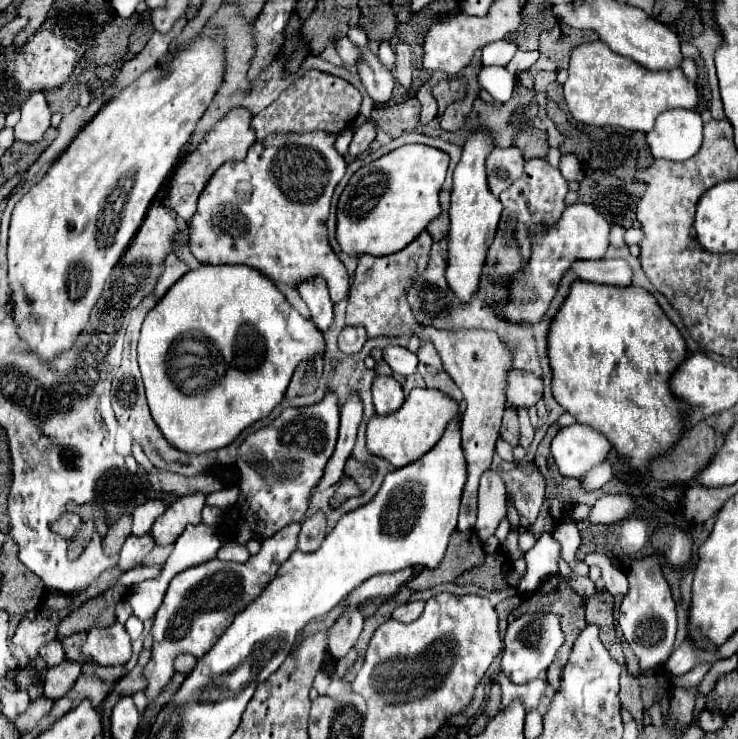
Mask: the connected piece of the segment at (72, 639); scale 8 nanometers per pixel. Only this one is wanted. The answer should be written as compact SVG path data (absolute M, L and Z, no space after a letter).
M74 633L74 635L66 637L66 639L62 641L66 659L70 659L70 661L78 661L78 663L90 661L88 657L82 655L82 645L84 645L84 641L86 641L86 633Z

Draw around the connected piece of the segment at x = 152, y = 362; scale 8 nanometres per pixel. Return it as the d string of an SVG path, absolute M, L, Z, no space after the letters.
M200 265L198 269L188 271L186 275L182 275L168 291L166 295L156 303L156 307L146 315L144 323L142 323L142 331L140 331L140 341L138 341L138 365L142 371L142 379L144 379L144 387L146 387L146 397L148 397L148 405L150 405L150 413L154 423L158 425L158 429L162 431L162 435L166 437L166 441L170 445L174 445L176 449L182 449L182 453L194 453L194 455L202 455L202 453L212 453L218 449L228 447L246 427L254 425L256 421L266 419L274 407L284 399L286 387L292 379L294 369L302 363L302 361L310 361L314 357L324 357L326 353L326 341L322 331L316 329L316 325L310 319L304 319L288 301L286 297L278 291L278 287L266 277L262 275L258 269L252 269L248 265Z

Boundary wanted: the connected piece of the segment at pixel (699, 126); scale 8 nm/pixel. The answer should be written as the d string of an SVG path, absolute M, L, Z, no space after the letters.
M668 109L658 115L646 141L656 159L686 161L698 153L702 137L704 121L698 111Z

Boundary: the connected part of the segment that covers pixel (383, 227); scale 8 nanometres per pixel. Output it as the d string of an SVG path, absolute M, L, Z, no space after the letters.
M404 145L372 161L370 165L364 165L362 169L358 169L348 181L338 201L336 239L342 251L354 257L364 255L364 253L366 255L390 255L390 253L404 249L410 241L414 241L428 227L428 223L434 221L440 213L438 195L440 195L440 189L442 189L446 171L448 171L448 161L450 161L448 153L436 147Z

